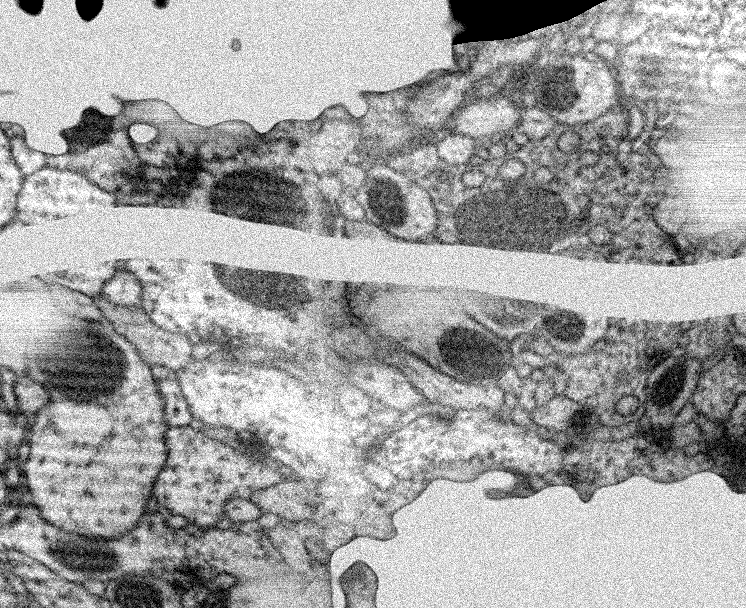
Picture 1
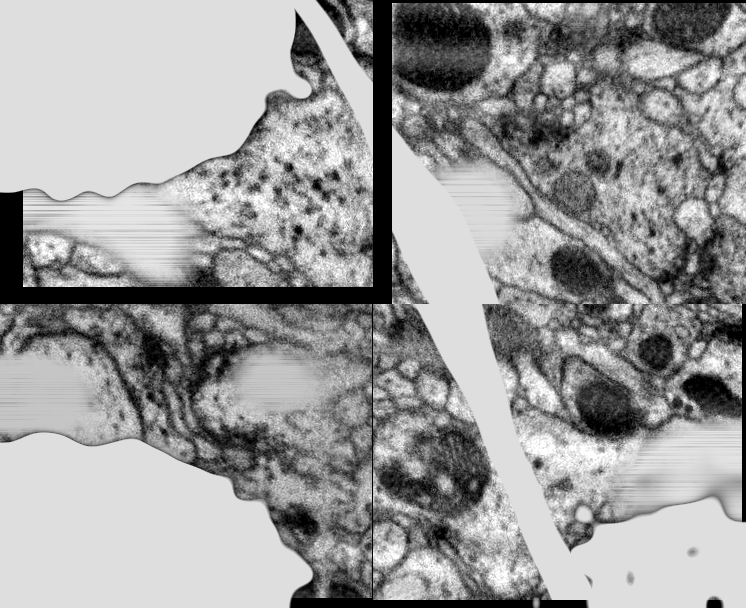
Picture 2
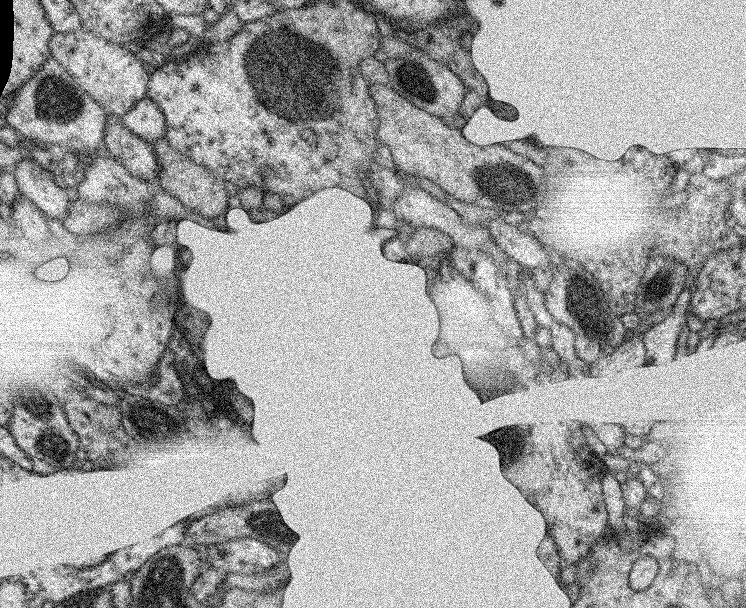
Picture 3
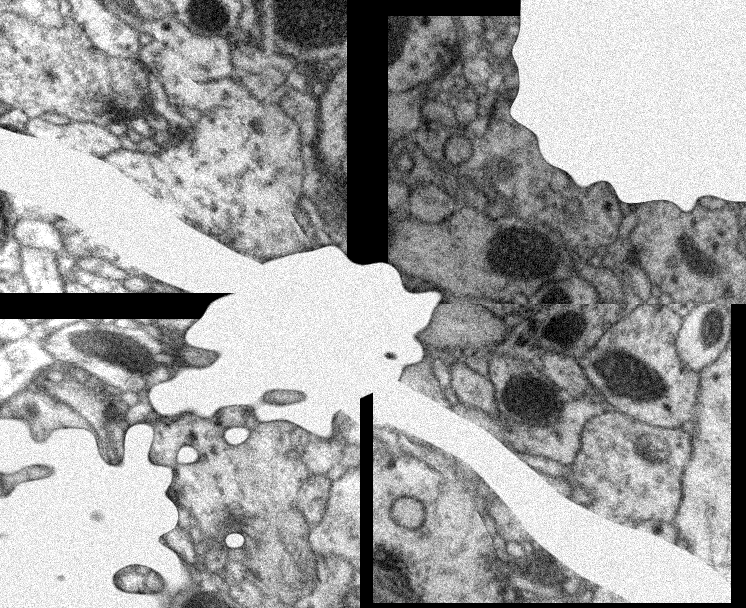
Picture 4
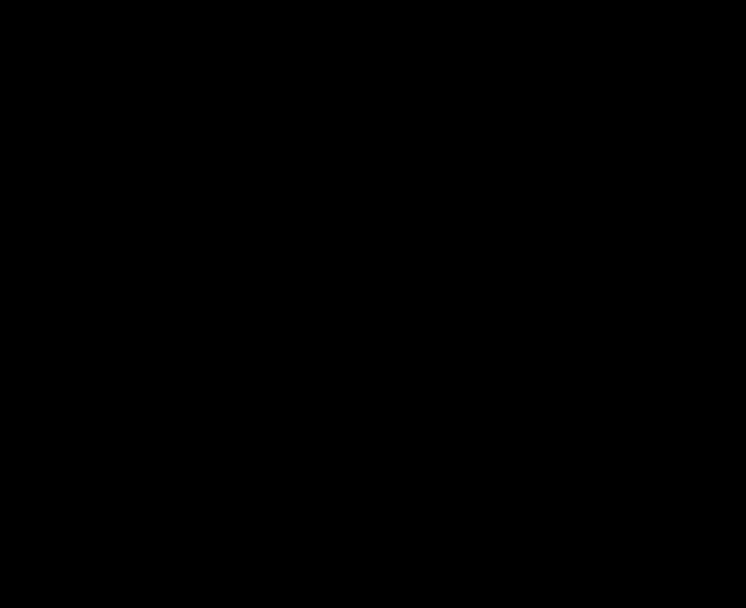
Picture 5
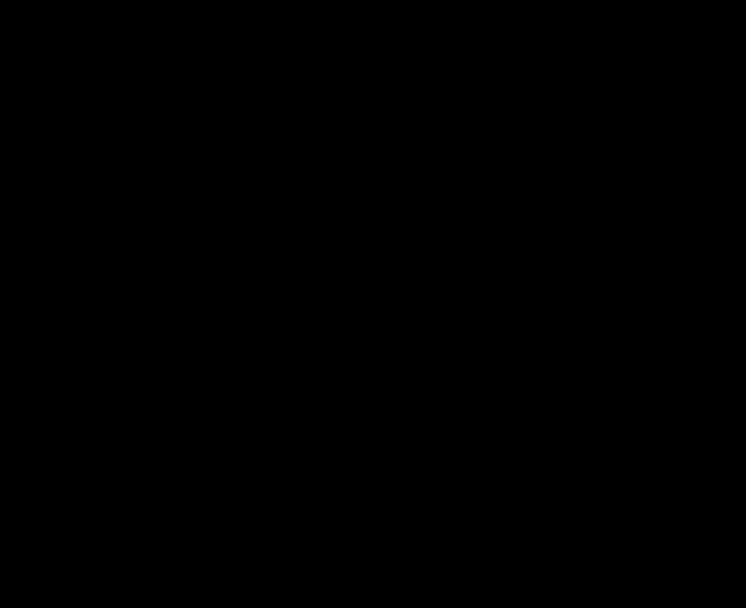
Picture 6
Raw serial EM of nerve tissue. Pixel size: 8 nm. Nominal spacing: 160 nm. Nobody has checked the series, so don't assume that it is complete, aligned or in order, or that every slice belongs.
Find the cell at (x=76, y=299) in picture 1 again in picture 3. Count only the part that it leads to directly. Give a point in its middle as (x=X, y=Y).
(x=137, y=155)

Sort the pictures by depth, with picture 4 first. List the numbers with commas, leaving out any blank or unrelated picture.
4, 2, 3, 1

